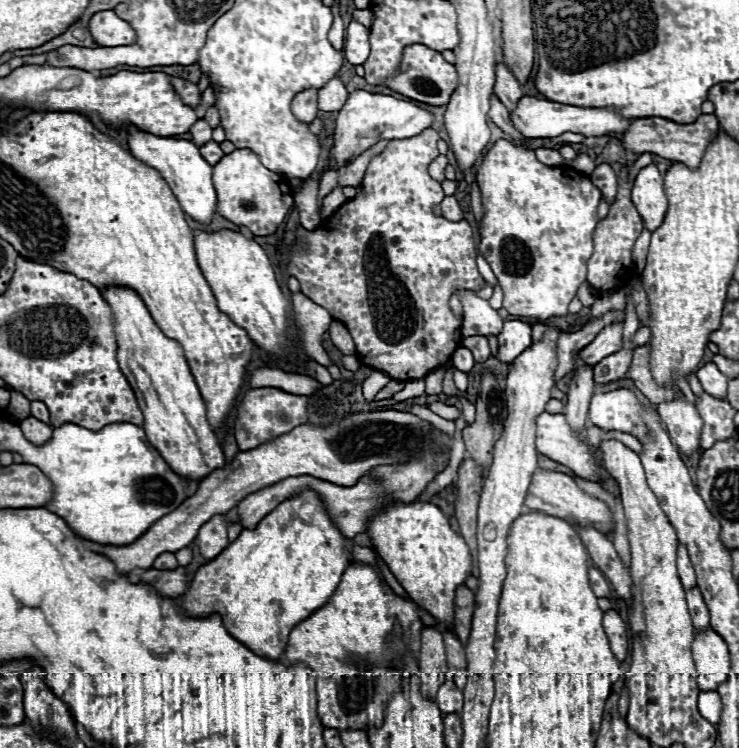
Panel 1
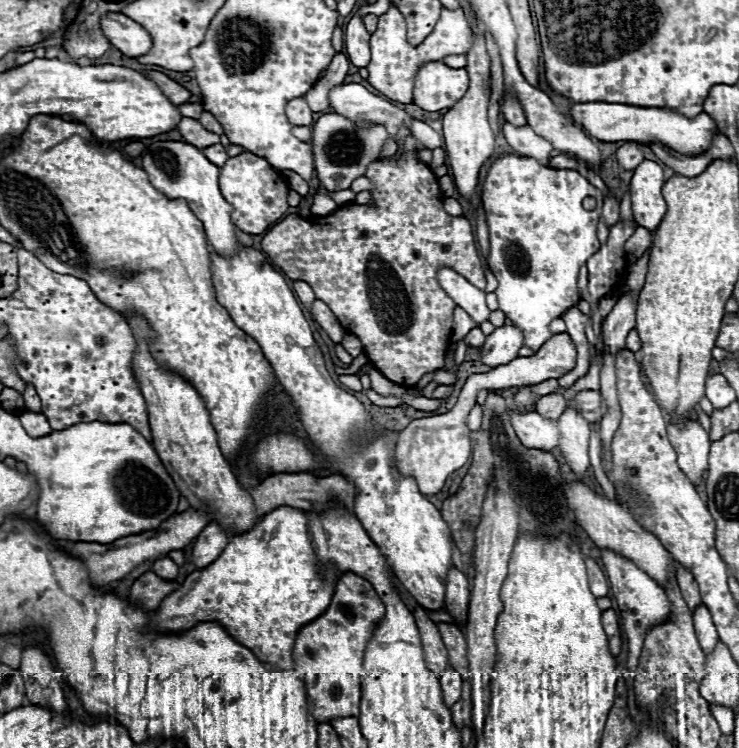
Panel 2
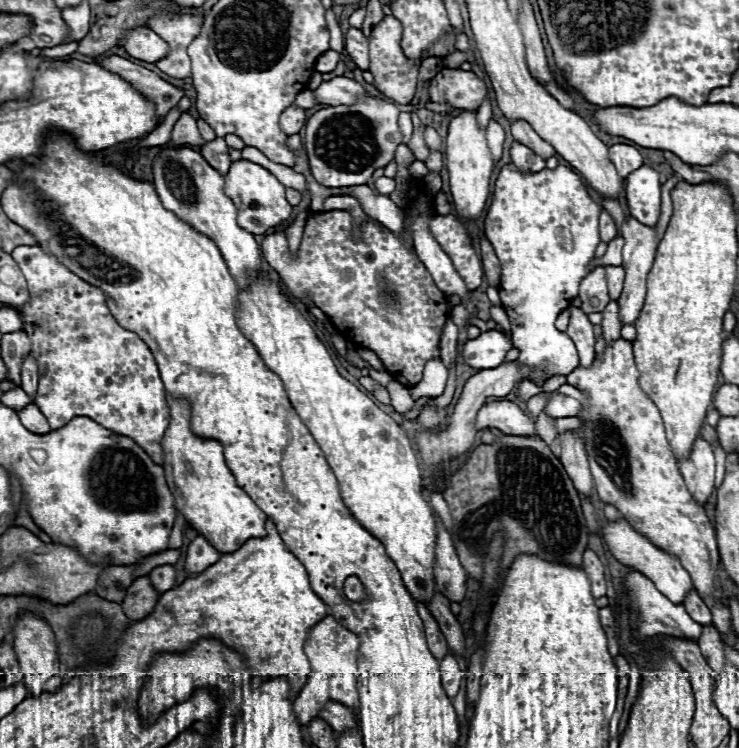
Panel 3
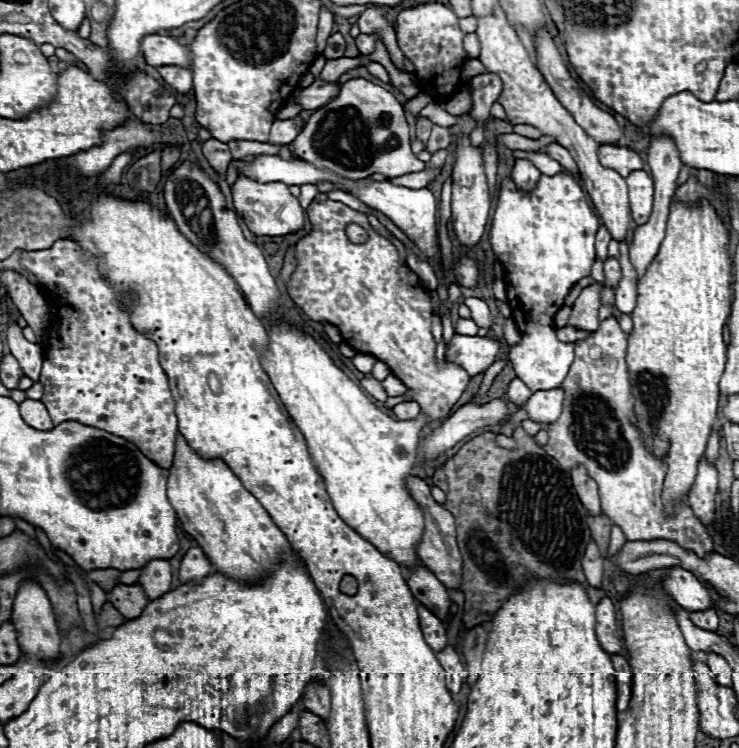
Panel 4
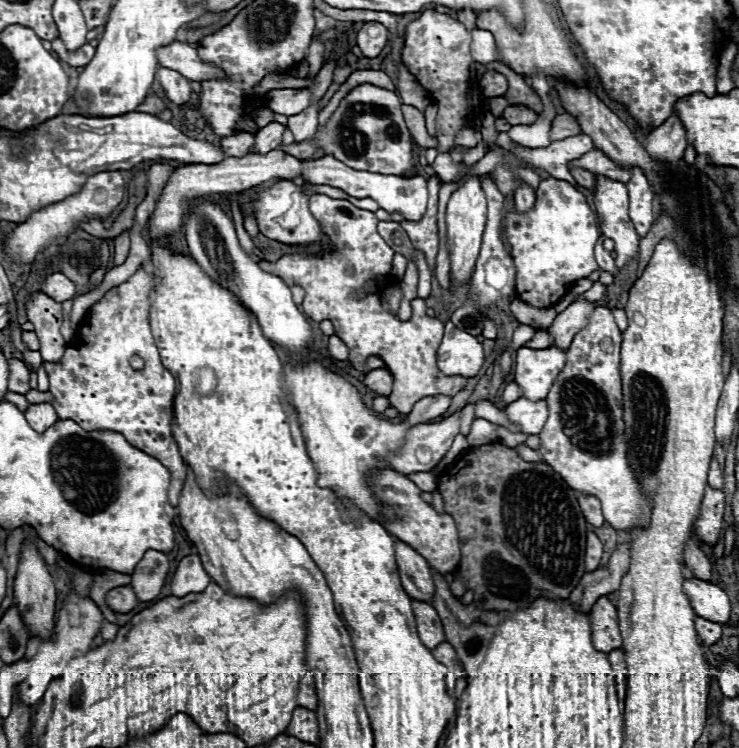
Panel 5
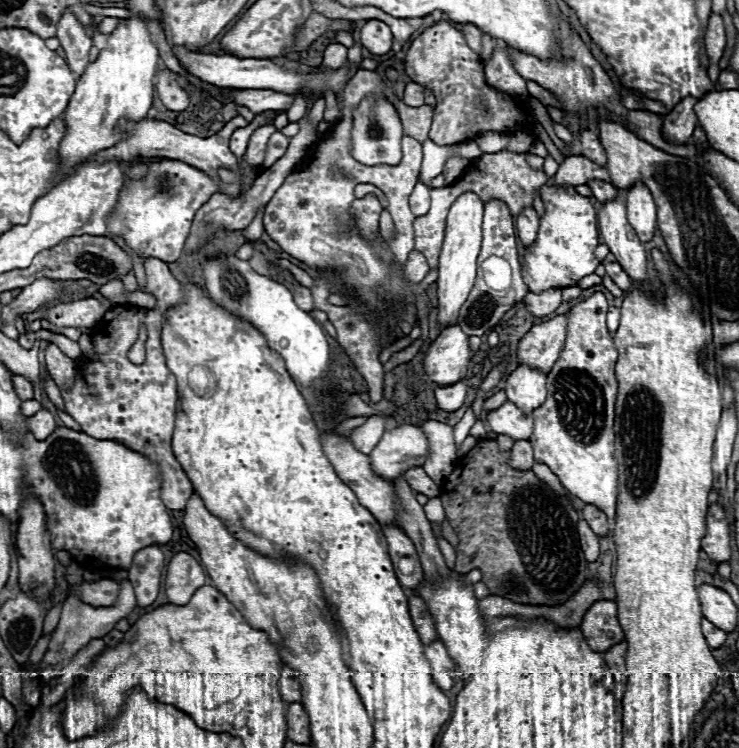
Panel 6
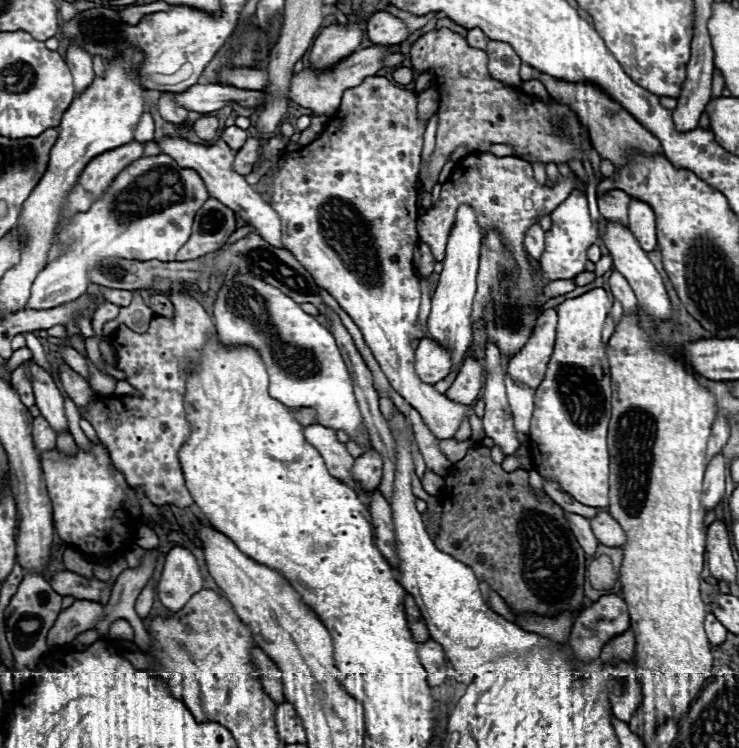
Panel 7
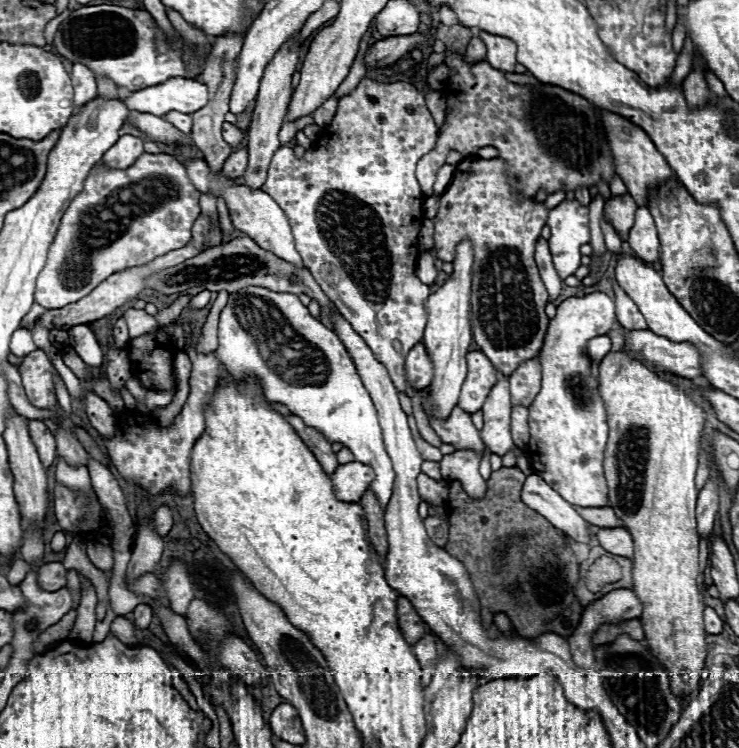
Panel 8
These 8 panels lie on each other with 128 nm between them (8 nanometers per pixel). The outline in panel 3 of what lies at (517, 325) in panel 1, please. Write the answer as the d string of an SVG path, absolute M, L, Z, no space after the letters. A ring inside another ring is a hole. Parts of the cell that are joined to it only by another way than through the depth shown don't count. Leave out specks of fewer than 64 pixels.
M490 330L474 340L468 340L462 348L462 356L472 368L486 370L500 366L512 348L512 338L506 332Z

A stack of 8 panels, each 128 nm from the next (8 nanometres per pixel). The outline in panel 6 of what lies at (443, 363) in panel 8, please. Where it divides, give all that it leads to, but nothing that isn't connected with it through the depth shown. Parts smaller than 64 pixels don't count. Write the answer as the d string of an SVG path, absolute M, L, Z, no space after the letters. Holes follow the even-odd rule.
M466 192L454 200L454 204L448 210L446 216L446 236L440 252L440 272L438 272L438 324L442 326L452 326L458 318L458 310L462 302L466 302L474 278L476 278L476 258L480 252L480 242L482 242L482 212L484 212L484 202L474 194Z

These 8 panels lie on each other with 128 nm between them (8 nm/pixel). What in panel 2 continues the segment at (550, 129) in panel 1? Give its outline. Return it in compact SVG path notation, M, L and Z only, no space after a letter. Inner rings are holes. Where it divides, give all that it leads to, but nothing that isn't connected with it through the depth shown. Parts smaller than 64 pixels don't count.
M580 102L570 104L568 116L580 124L588 134L602 142L618 142L618 140L638 140L652 142L660 140L662 144L682 150L682 154L700 154L710 146L710 138L716 134L716 122L706 114L698 114L696 118L680 116L666 108L640 108L630 104L614 104L614 102Z

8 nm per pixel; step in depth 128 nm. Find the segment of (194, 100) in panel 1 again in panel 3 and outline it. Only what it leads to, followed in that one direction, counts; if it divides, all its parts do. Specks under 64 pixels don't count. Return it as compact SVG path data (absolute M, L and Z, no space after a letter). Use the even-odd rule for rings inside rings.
M112 56L100 62L100 66L104 66L106 70L126 78L132 86L136 86L142 94L146 94L146 98L150 98L154 104L158 104L158 118L164 118L168 114L168 110L172 106L176 106L180 102L180 98L184 96L184 92L172 84L168 84L166 80L162 80L158 74L154 74L148 68L136 66L126 58L120 56Z

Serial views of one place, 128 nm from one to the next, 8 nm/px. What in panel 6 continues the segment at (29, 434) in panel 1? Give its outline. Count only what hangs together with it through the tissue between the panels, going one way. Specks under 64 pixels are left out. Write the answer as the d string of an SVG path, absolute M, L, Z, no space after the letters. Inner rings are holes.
M46 408L38 410L34 416L28 418L28 430L36 436L36 438L48 438L56 428L56 420L54 414Z

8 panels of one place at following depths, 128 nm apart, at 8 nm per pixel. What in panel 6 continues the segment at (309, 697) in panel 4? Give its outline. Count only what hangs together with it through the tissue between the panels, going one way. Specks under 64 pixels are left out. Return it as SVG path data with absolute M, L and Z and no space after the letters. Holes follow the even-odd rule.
M290 668L282 670L278 686L280 686L280 694L282 694L284 700L288 700L288 702L300 702L302 700L300 684L296 682L296 674Z

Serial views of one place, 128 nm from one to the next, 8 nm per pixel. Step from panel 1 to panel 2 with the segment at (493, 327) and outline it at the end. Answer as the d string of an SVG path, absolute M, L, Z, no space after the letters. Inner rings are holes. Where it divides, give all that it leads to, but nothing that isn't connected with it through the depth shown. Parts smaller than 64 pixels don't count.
M442 268L438 270L438 282L440 286L446 290L446 294L468 312L468 316L476 322L476 328L480 328L482 322L490 320L490 310L486 306L486 294L474 286L470 286L470 282L466 282L466 278L462 278L458 272L450 270L450 268Z

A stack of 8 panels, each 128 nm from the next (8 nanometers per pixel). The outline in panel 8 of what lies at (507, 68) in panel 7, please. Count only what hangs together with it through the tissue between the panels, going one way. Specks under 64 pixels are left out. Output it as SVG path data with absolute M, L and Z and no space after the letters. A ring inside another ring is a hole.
M480 32L480 38L484 40L488 54L486 60L490 62L492 68L502 70L502 72L514 72L516 66L516 44L504 36L494 36Z

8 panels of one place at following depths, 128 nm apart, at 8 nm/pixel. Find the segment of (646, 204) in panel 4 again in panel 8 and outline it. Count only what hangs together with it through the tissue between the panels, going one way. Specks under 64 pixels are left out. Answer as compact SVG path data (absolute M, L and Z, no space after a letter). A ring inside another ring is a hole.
M640 206L636 210L636 220L634 226L630 228L630 236L628 236L628 244L632 248L632 252L642 258L644 262L656 262L658 260L658 234L654 228L654 220L648 212L648 208Z

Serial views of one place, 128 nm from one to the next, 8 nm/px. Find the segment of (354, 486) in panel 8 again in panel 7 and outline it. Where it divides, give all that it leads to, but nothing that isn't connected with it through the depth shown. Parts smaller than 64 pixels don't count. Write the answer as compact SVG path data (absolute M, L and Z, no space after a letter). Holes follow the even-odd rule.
M376 450L362 454L356 458L352 474L364 490L376 490L382 480L382 456Z

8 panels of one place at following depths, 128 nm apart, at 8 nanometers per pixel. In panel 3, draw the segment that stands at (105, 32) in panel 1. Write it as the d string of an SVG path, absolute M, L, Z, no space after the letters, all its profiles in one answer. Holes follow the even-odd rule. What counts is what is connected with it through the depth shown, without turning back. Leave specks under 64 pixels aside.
M136 26L124 32L124 50L138 60L156 62L168 54L168 44L150 28Z

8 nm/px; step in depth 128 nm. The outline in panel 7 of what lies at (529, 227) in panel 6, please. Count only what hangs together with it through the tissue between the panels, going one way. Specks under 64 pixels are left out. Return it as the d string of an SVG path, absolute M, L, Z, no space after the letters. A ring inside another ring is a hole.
M532 224L526 234L524 234L524 246L526 246L526 252L538 260L542 256L542 250L544 250L544 230L540 228L540 224Z

